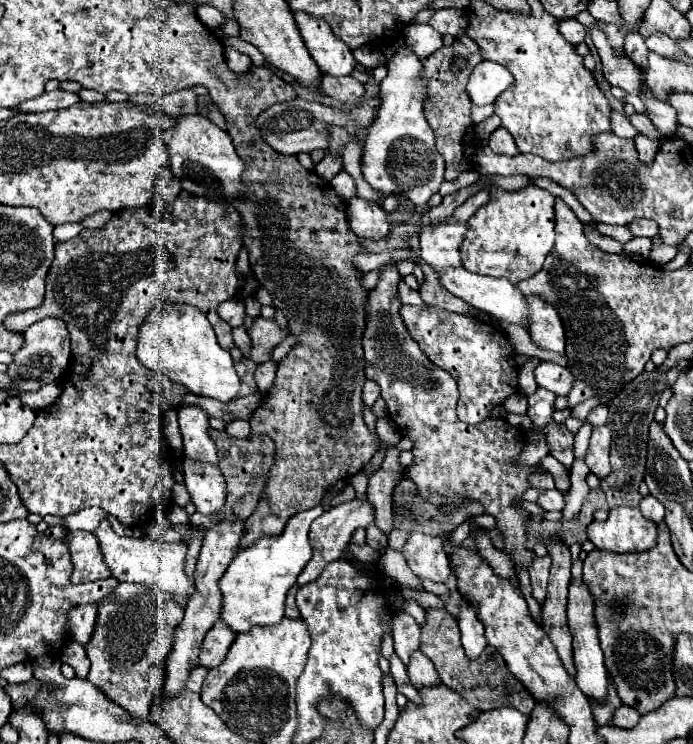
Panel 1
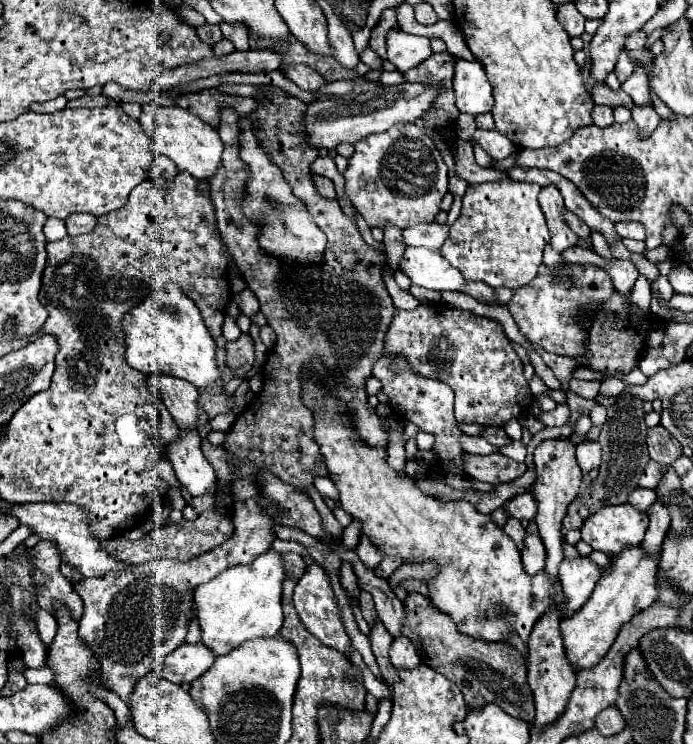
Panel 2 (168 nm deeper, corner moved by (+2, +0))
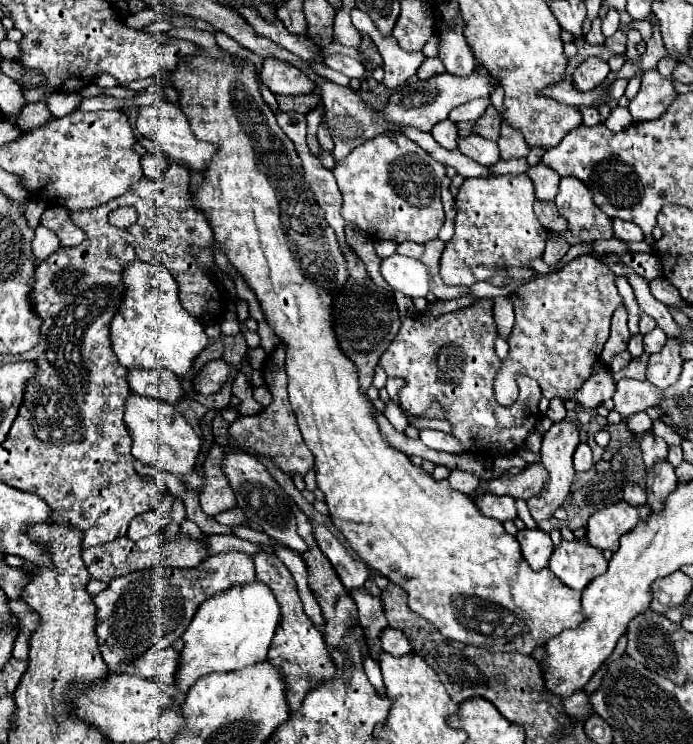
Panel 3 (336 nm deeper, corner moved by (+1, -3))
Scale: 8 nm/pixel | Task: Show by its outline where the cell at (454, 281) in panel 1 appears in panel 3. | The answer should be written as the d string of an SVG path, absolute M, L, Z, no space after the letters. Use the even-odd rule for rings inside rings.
M395 253L381 261L381 275L393 291L401 291L411 299L429 293L429 269L419 259Z

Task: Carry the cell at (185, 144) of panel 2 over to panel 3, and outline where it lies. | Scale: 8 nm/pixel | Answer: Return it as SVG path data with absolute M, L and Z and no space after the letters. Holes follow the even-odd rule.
M165 99L155 101L153 105L147 105L147 107L139 109L139 113L137 113L137 133L141 137L151 139L165 155L189 163L195 171L203 171L207 167L211 155L215 153L215 147L211 143L203 143L203 141L195 139L183 111L177 105L173 105L173 103L165 101Z

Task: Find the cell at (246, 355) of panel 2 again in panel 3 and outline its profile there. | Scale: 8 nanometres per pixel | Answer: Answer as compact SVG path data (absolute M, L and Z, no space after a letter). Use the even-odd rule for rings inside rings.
M217 359L217 361L211 361L207 363L193 379L193 389L201 395L211 395L211 393L217 393L219 387L225 383L227 375L229 375L231 367L223 361L223 359Z

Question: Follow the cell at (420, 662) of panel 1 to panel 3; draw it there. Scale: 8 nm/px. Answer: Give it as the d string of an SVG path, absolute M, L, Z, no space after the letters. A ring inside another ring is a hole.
M387 627L387 631L383 631L383 635L381 635L381 647L383 647L385 653L391 653L391 655L395 655L395 657L407 655L407 653L411 651L407 637L405 637L401 631L389 629L389 627Z

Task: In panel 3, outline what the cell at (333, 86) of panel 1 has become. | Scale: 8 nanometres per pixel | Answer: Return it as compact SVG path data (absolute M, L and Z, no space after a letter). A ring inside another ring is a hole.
M265 59L259 71L259 81L275 95L305 95L315 89L311 79L295 69L291 63L279 59Z

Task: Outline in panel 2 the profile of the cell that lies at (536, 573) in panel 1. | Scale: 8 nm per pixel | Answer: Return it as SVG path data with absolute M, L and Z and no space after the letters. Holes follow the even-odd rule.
M526 534L524 550L522 550L522 564L524 564L526 574L534 576L540 570L544 570L544 560L546 560L546 550L544 550L540 536Z

